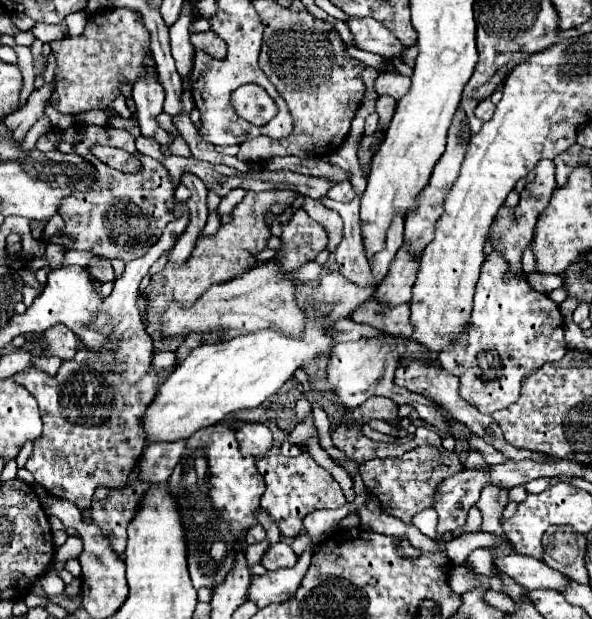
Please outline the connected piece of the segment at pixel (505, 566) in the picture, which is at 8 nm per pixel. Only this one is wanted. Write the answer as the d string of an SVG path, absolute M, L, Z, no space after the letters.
M516 551L510 555L496 557L496 569L502 575L508 575L524 589L556 589L562 591L568 583L568 577L550 569L544 561L530 559L526 555L518 555Z

